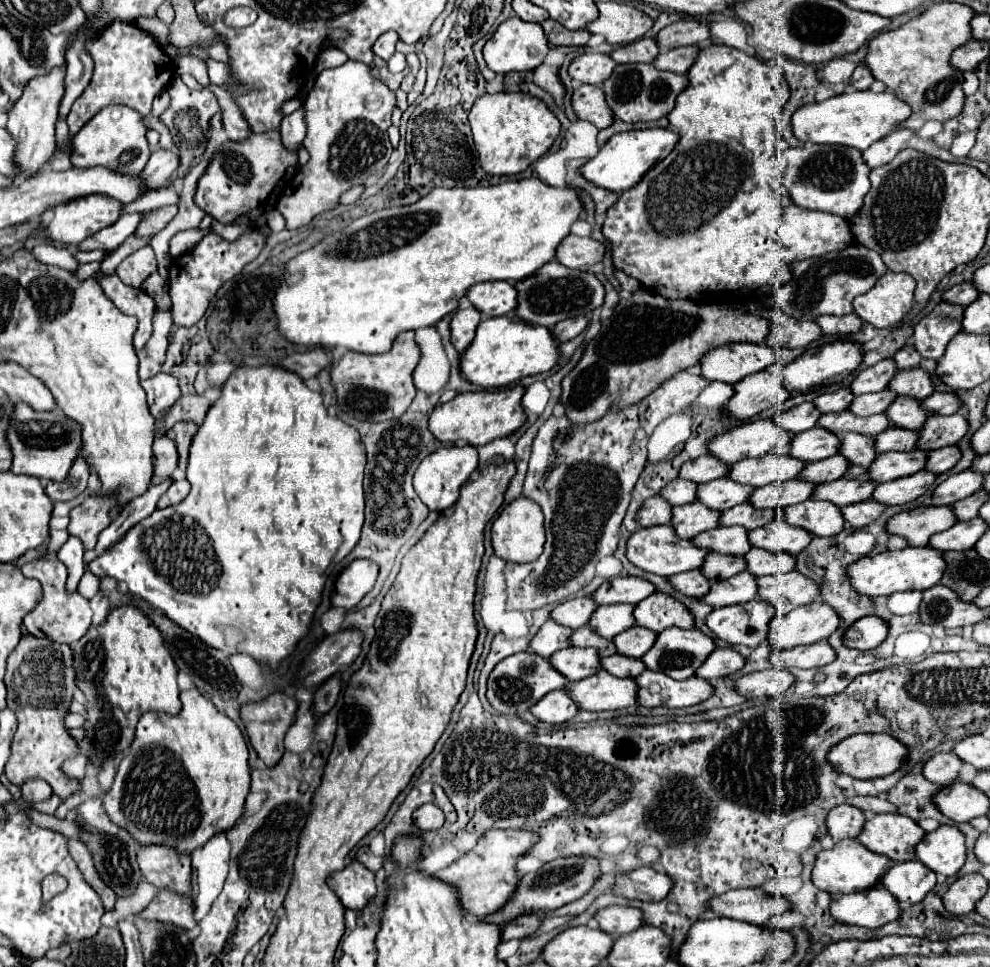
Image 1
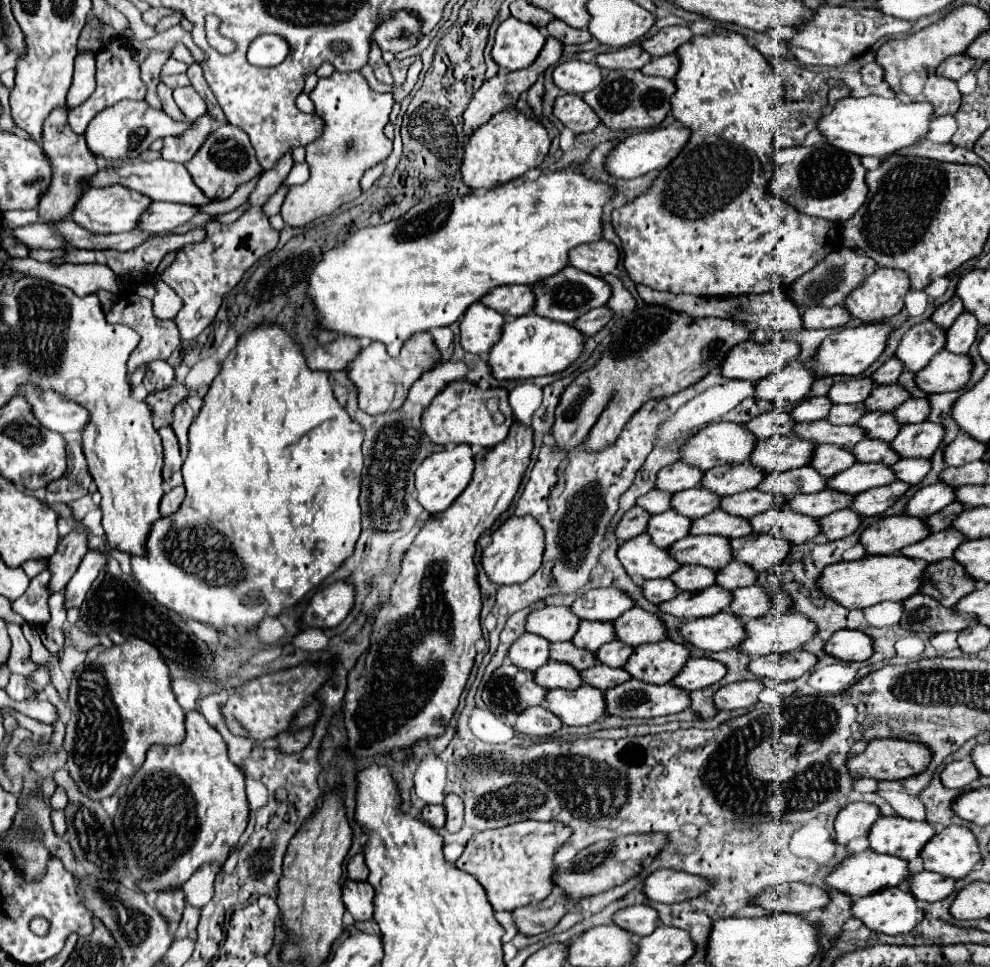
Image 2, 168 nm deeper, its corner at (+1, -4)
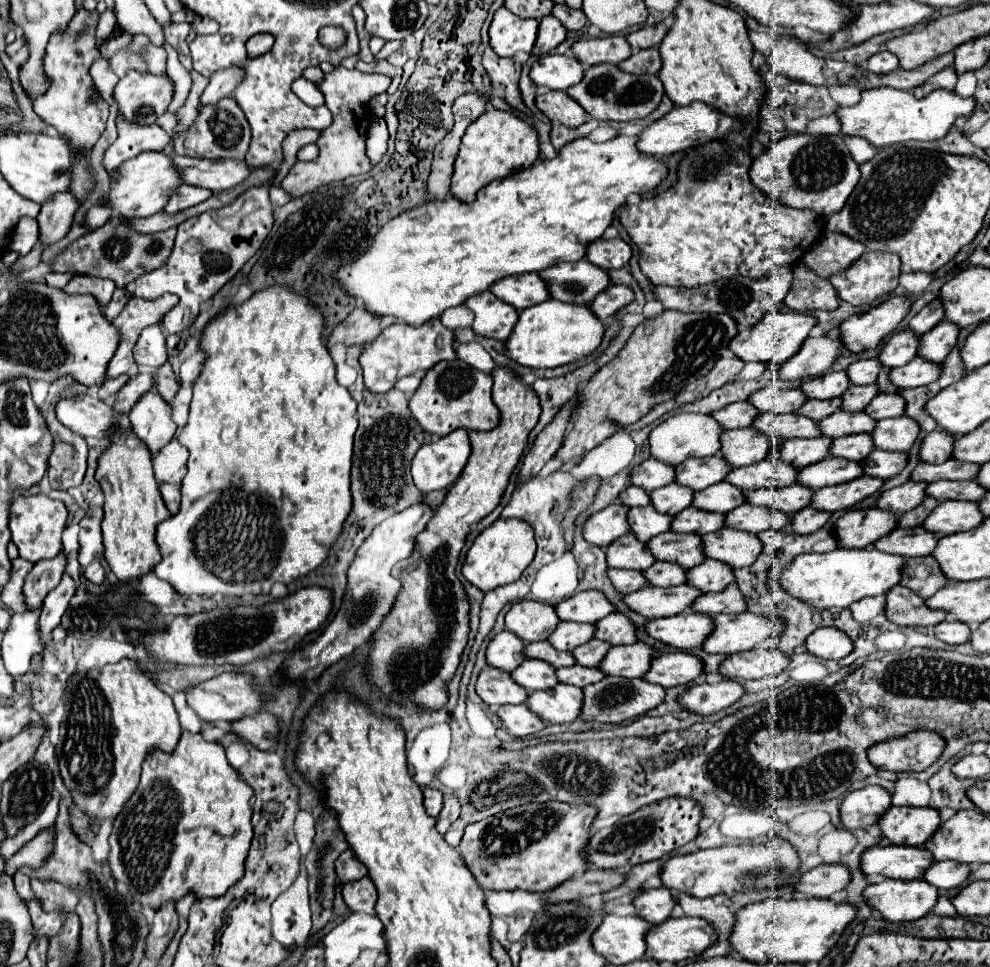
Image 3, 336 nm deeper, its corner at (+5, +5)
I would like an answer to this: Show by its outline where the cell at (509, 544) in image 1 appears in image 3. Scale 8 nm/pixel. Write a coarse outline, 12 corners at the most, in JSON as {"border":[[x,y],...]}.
{"border":[[500,517],[474,539],[462,575],[486,593],[532,563],[530,525]]}

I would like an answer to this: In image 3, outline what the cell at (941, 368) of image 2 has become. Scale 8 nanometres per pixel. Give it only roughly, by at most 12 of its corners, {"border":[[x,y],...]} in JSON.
{"border":[[914,357],[890,371],[898,389],[922,387],[942,375],[940,363]]}

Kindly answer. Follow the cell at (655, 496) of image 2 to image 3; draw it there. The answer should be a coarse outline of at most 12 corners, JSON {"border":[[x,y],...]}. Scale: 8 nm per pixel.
{"border":[[632,485],[620,493],[628,507],[650,505],[650,495]]}

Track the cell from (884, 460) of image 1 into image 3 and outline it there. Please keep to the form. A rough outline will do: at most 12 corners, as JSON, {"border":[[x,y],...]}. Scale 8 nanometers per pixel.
{"border":[[826,457],[800,471],[810,489],[840,485],[864,475],[856,461]]}

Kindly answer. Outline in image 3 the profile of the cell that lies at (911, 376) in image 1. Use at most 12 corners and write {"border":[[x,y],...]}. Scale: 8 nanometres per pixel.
{"border":[[852,385],[844,411],[864,411],[878,393],[874,385]]}

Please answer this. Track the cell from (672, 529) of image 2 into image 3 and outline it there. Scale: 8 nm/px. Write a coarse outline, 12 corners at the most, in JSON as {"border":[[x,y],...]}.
{"border":[[632,507],[632,533],[648,543],[672,527],[672,515],[648,507]]}

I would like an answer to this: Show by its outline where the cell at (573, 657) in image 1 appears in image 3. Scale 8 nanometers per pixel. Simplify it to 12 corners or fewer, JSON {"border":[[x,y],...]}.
{"border":[[526,659],[512,679],[528,693],[552,689],[556,667],[540,659]]}

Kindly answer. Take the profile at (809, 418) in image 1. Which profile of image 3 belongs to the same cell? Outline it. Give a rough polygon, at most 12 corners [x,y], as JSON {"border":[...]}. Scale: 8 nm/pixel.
{"border":[[738,401],[716,411],[724,429],[750,427],[760,411]]}

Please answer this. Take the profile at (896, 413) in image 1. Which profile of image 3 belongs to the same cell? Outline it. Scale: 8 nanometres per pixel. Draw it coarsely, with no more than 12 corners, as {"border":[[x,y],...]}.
{"border":[[836,411],[820,421],[824,435],[836,439],[872,433],[876,419],[864,411]]}

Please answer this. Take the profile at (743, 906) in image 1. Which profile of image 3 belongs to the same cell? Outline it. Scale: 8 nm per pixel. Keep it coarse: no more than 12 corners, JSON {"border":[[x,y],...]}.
{"border":[[818,865],[794,885],[796,893],[828,899],[850,881],[844,865]]}

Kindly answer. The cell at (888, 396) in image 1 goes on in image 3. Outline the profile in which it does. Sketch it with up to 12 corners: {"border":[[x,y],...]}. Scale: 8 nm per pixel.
{"border":[[842,397],[808,399],[798,415],[816,421],[842,407]]}

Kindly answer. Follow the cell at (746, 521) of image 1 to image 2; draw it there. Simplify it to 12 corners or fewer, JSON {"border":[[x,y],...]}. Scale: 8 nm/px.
{"border":[[714,510],[692,520],[690,534],[738,538],[752,534],[744,518]]}

